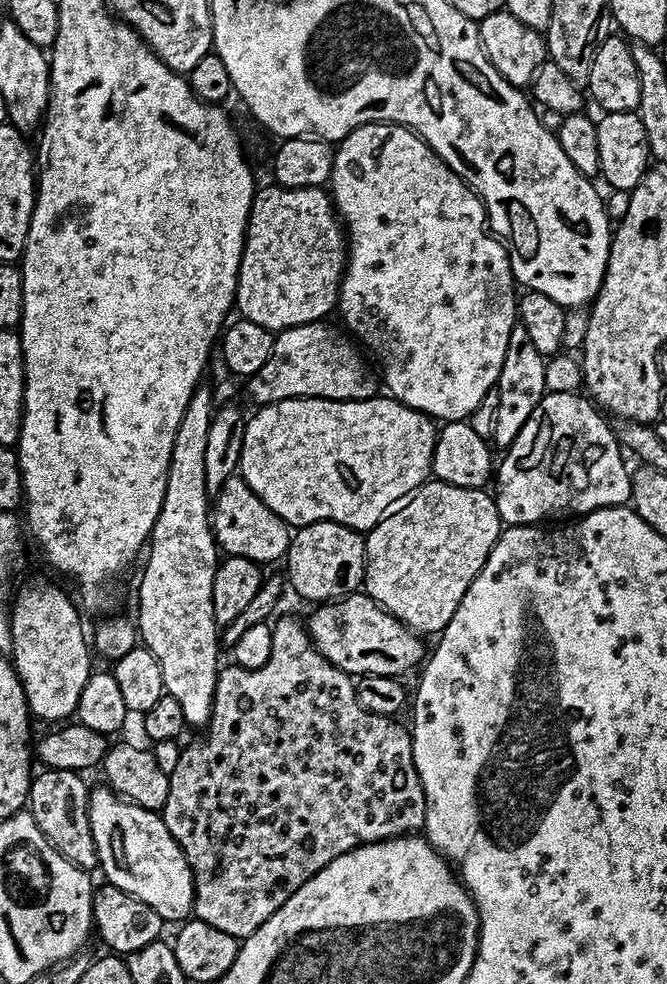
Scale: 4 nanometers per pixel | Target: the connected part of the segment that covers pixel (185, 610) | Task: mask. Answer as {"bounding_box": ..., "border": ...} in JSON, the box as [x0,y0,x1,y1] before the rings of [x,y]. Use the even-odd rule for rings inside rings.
{"bounding_box":[134,386,218,725],"border":[[[201,386],[196,389],[196,393],[190,398],[190,402],[186,406],[186,414],[182,414],[182,422],[178,422],[178,434],[174,434],[174,446],[170,454],[170,466],[166,474],[166,494],[162,498],[162,510],[158,514],[158,518],[152,527],[152,535],[150,543],[146,548],[146,556],[148,552],[148,561],[144,564],[144,573],[140,576],[140,613],[134,616],[135,623],[138,625],[138,636],[142,641],[143,647],[149,648],[154,654],[154,658],[158,662],[158,666],[162,670],[162,682],[164,683],[164,691],[169,696],[178,698],[179,704],[182,706],[182,714],[184,715],[185,725],[200,724],[207,725],[210,714],[212,713],[212,699],[214,698],[214,686],[216,685],[216,674],[218,671],[218,663],[216,664],[216,648],[218,649],[218,625],[214,618],[214,602],[212,595],[214,594],[214,574],[218,563],[218,545],[216,537],[212,535],[212,526],[210,523],[210,493],[206,486],[206,438],[210,435],[210,422],[214,411],[214,403],[212,404],[212,392],[207,386]]]}

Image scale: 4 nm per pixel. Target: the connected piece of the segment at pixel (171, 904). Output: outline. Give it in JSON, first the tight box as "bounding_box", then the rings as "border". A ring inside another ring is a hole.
{"bounding_box":[88,787,196,922],"border":[[[93,787],[88,794],[90,806],[90,830],[94,834],[94,846],[98,850],[99,871],[104,871],[103,879],[109,884],[126,890],[134,898],[146,902],[166,922],[183,922],[193,915],[196,891],[192,881],[192,871],[170,830],[166,830],[163,815],[159,811],[131,804],[111,788]]]}

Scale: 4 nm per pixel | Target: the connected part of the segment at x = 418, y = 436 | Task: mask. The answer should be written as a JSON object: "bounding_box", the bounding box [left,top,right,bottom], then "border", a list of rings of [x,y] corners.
{"bounding_box":[238,394,437,534],"border":[[[377,394],[368,400],[323,400],[306,396],[302,400],[265,404],[255,411],[244,425],[238,472],[255,496],[262,498],[290,526],[333,520],[361,534],[367,533],[389,509],[411,496],[432,476],[437,425],[431,416],[387,394]]]}

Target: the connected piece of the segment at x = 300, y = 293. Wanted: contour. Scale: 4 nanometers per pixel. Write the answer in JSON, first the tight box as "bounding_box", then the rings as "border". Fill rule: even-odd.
{"bounding_box":[235,187,348,334],"border":[[[261,187],[252,198],[248,229],[244,235],[242,262],[238,274],[235,307],[239,315],[275,334],[284,328],[315,324],[337,307],[340,280],[348,262],[348,242],[342,221],[336,214],[332,197],[324,188]]]}

